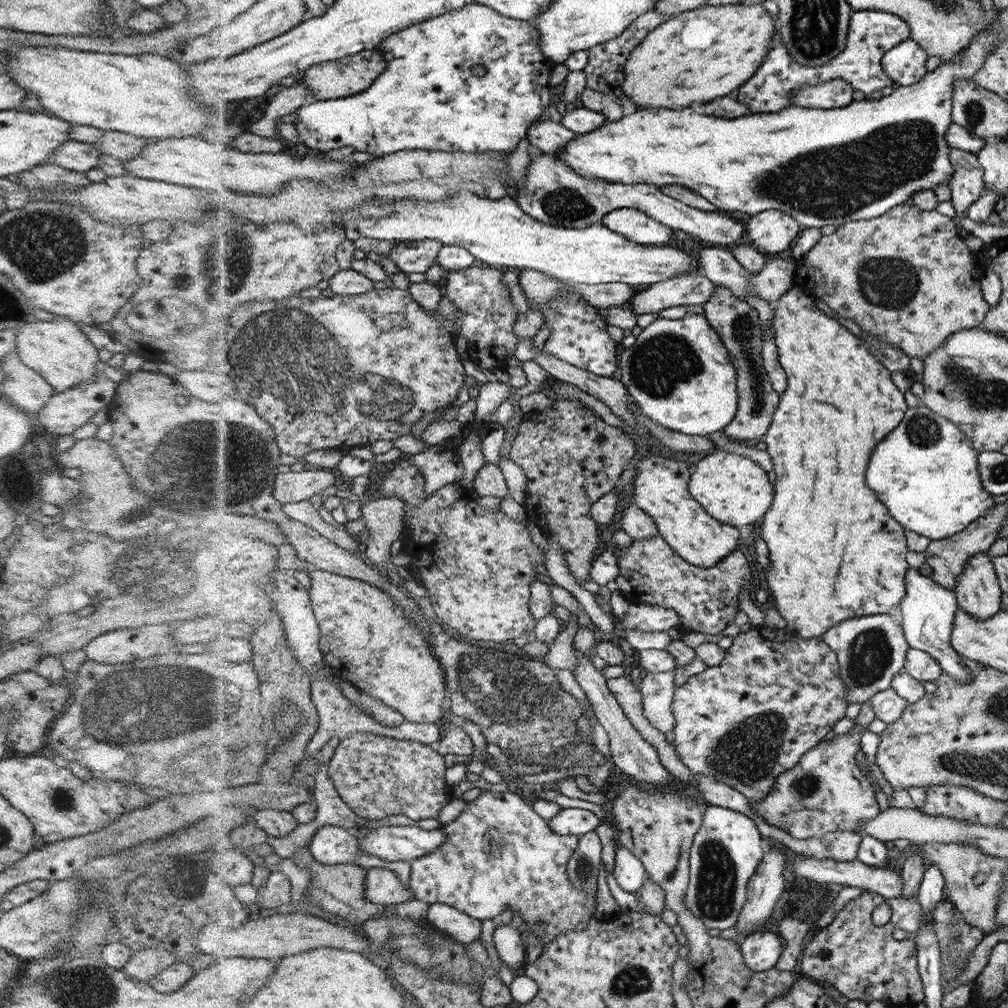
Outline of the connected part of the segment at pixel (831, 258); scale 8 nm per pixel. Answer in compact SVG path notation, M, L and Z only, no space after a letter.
M898 205L894 209L888 210L882 216L868 220L850 221L838 226L837 230L831 236L822 236L820 241L810 249L806 257L796 262L797 276L802 278L802 282L810 288L812 297L828 305L836 314L853 320L860 328L869 334L879 335L884 342L891 342L898 346L904 354L910 354L912 358L926 358L933 350L944 344L951 334L964 330L964 328L980 327L982 320L985 319L988 312L988 304L980 292L980 272L972 260L972 254L967 242L964 242L956 228L952 218L941 214L936 209L931 211L920 210L914 205Z

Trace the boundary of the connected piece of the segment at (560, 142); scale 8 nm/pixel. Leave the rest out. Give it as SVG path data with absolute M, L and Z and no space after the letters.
M552 119L536 121L528 129L529 142L550 155L558 154L563 146L576 135L571 130L564 128L562 123L554 122Z

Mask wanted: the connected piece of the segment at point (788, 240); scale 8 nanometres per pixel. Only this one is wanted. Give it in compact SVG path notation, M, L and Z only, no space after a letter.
M770 209L751 215L745 226L749 243L764 254L783 252L800 234L800 224L781 210Z

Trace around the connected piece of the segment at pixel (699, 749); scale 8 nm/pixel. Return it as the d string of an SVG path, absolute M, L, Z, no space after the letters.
M756 626L748 632L738 633L733 638L732 645L727 649L727 656L718 666L708 667L702 673L691 676L682 686L675 688L672 701L675 738L672 745L682 762L694 775L700 774L700 776L716 778L718 782L740 790L746 798L766 796L775 789L778 778L794 768L802 760L803 755L819 745L824 740L824 736L834 728L834 724L844 718L844 712L848 706L848 693L847 686L840 676L838 655L828 646L828 643L816 637L802 638L787 628L775 629Z

